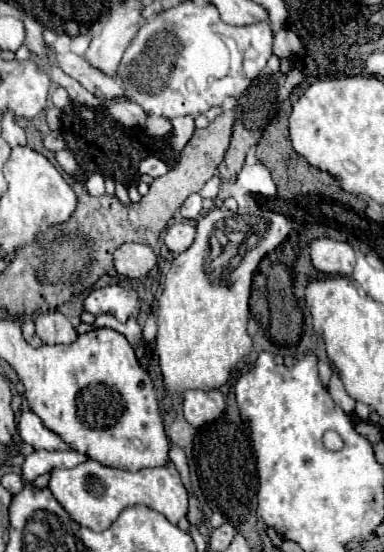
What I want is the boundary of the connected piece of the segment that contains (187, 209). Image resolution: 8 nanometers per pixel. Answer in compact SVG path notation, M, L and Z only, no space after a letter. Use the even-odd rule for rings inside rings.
M193 193L187 197L187 201L181 205L181 215L185 219L197 219L203 211L203 197L199 193Z

